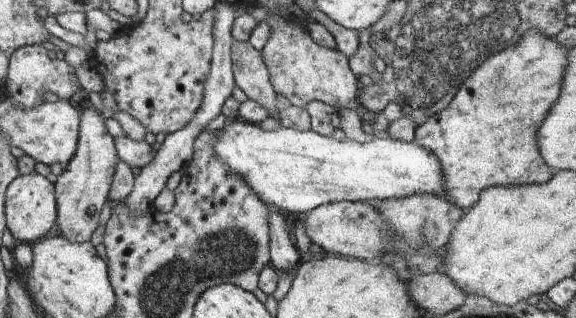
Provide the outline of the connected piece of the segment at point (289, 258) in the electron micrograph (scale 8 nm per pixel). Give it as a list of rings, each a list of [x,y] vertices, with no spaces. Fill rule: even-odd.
[[[269,206],[270,222],[272,223],[272,263],[271,265],[280,273],[294,274],[295,269],[302,262],[298,249],[293,246],[291,237],[287,232],[284,213],[274,206]]]

